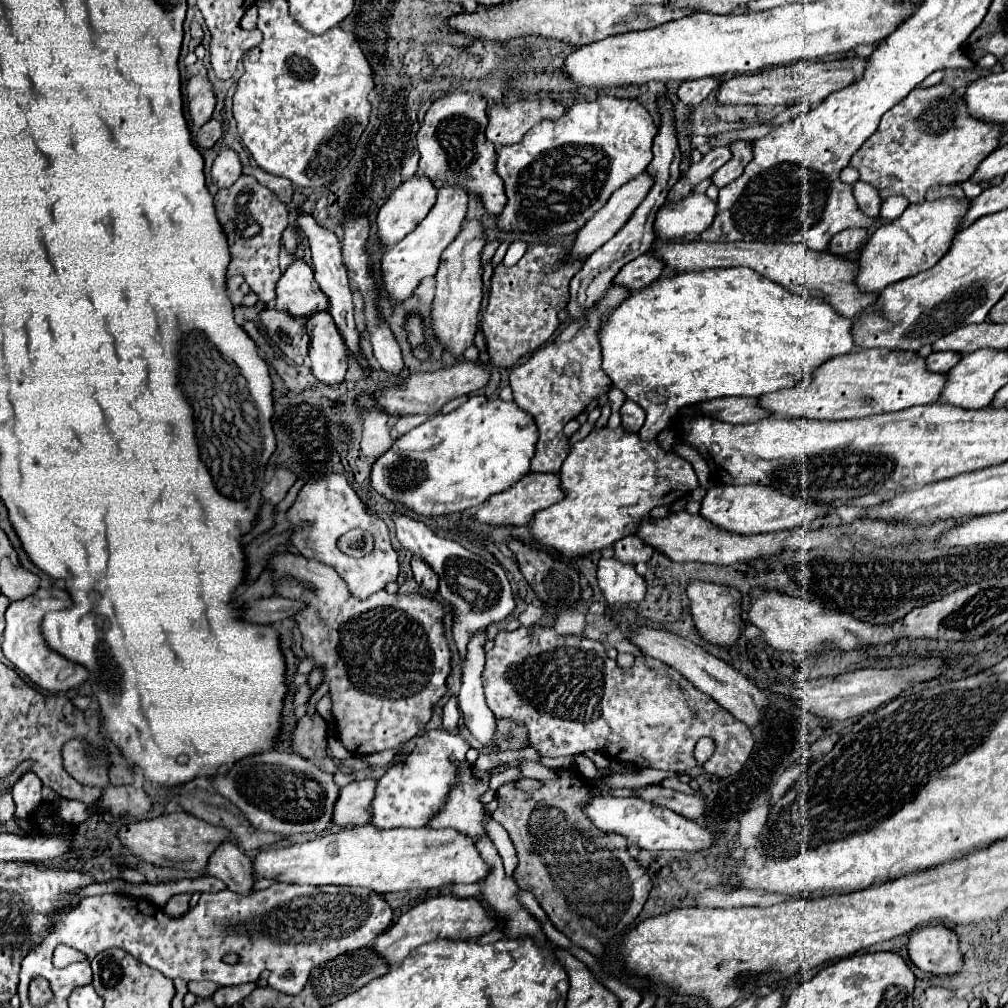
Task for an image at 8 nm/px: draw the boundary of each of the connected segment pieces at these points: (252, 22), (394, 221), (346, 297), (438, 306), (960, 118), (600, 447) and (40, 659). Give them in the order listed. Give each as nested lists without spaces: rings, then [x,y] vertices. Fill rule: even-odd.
[[[253,5],[246,10],[243,18],[241,19],[240,24],[244,29],[251,30],[256,28],[257,19],[258,7]]]
[[[412,175],[410,179],[406,179],[378,211],[376,225],[378,225],[378,237],[380,237],[382,247],[392,247],[398,241],[402,241],[410,231],[414,231],[416,225],[434,207],[434,203],[436,203],[436,187],[430,183],[430,179],[426,179],[426,175],[422,175],[422,177]]]
[[[300,215],[298,217],[298,227],[306,235],[306,239],[310,241],[312,267],[316,271],[316,281],[318,281],[320,289],[326,293],[326,297],[330,299],[330,309],[328,311],[334,317],[334,321],[338,325],[338,331],[342,333],[350,353],[358,359],[360,367],[366,371],[366,369],[370,369],[370,363],[362,355],[362,347],[360,347],[360,333],[356,329],[356,321],[354,321],[354,303],[352,303],[352,293],[350,293],[350,285],[348,285],[348,273],[346,273],[346,269],[342,265],[342,259],[340,259],[340,241],[338,241],[338,237],[332,231],[320,227],[316,223],[316,219],[310,217],[310,215]]]
[[[470,219],[458,237],[446,247],[442,253],[442,261],[436,273],[436,297],[432,303],[432,319],[434,319],[434,333],[438,341],[452,351],[454,355],[462,355],[466,347],[474,343],[474,333],[478,329],[478,313],[482,305],[482,249],[486,245],[484,227]]]
[[[944,81],[928,89],[916,87],[906,99],[886,111],[874,135],[864,141],[850,161],[860,171],[860,181],[874,185],[882,199],[904,195],[910,203],[922,203],[932,185],[968,181],[978,163],[1000,145],[1004,127],[970,119],[962,93],[962,89],[952,89]]]
[[[622,425],[616,429],[598,429],[584,441],[574,443],[560,475],[566,497],[560,503],[538,511],[530,523],[530,529],[542,547],[554,547],[566,557],[578,557],[614,545],[618,539],[636,533],[644,521],[650,521],[650,511],[654,507],[670,506],[676,499],[698,487],[696,473],[684,457],[680,457],[676,451],[664,451],[656,439],[642,441],[638,433],[626,431]]]
[[[50,587],[50,589],[38,589],[34,595],[26,597],[26,599],[12,601],[10,607],[6,609],[6,629],[2,635],[4,657],[16,669],[20,669],[26,677],[30,677],[32,683],[36,683],[38,687],[52,691],[52,693],[76,689],[88,679],[88,671],[82,665],[72,663],[72,661],[60,657],[58,653],[54,653],[52,649],[48,649],[42,639],[42,631],[40,631],[40,623],[48,611],[54,611],[60,607],[72,607],[70,603],[72,603],[72,599],[68,597],[68,593],[64,589]]]

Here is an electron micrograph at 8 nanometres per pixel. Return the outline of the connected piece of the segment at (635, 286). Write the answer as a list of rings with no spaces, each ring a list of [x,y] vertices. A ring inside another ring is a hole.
[[[646,253],[630,263],[626,263],[620,273],[616,275],[614,283],[628,287],[630,291],[640,291],[644,287],[648,287],[650,283],[654,283],[660,275],[662,275],[664,267],[662,263],[658,263],[658,259],[654,259],[654,255]]]

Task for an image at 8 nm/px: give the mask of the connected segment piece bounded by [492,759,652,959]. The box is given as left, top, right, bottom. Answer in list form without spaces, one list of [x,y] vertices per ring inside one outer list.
[[[526,759],[518,763],[518,769],[518,779],[538,779],[542,787],[536,791],[520,791],[516,789],[516,781],[508,781],[496,791],[498,809],[492,813],[492,819],[508,831],[516,847],[518,867],[514,871],[514,881],[520,889],[534,893],[536,901],[546,911],[554,927],[568,935],[574,945],[586,949],[598,959],[606,959],[610,939],[624,933],[626,927],[632,925],[642,911],[642,905],[652,889],[650,877],[646,869],[628,855],[626,837],[604,835],[604,831],[598,831],[598,827],[594,827],[594,823],[586,819],[582,803],[588,803],[602,793],[594,785],[590,785],[590,781],[578,769],[550,769],[544,767],[540,761]]]

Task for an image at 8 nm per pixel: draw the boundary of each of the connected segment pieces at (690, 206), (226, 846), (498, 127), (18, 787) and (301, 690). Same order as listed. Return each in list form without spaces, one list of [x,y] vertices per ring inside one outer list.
[[[692,193],[680,203],[662,207],[656,215],[654,231],[660,239],[680,239],[686,233],[700,235],[710,227],[716,215],[716,203],[702,193]]]
[[[222,843],[210,857],[208,873],[226,883],[226,887],[238,895],[250,895],[254,891],[254,867],[234,843]]]
[[[518,99],[514,103],[494,103],[490,107],[492,121],[486,127],[486,137],[496,145],[518,143],[528,129],[542,117],[558,119],[566,107],[552,99]]]
[[[34,773],[22,775],[22,779],[12,787],[18,819],[30,819],[30,815],[42,805],[40,791],[42,791],[42,781]]]
[[[307,684],[299,686],[292,696],[293,706],[298,707],[300,705],[306,704],[313,692],[314,690],[312,690]]]

